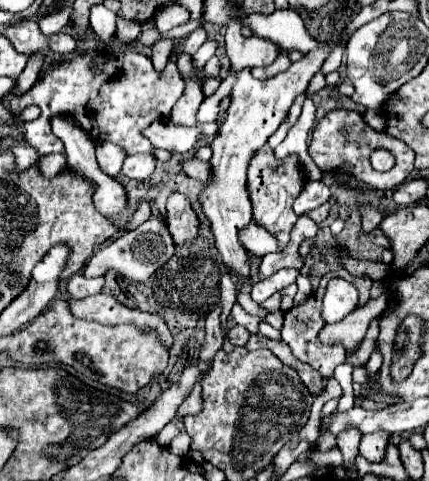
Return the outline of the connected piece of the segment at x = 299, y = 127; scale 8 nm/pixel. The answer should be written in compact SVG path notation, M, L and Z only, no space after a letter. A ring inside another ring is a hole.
M308 99L302 105L302 113L300 113L298 121L290 127L286 139L274 149L274 153L276 153L278 159L284 159L286 155L292 155L292 153L298 155L308 179L320 181L322 179L322 171L316 167L316 163L308 155L308 133L314 127L314 119L316 119L316 107Z

